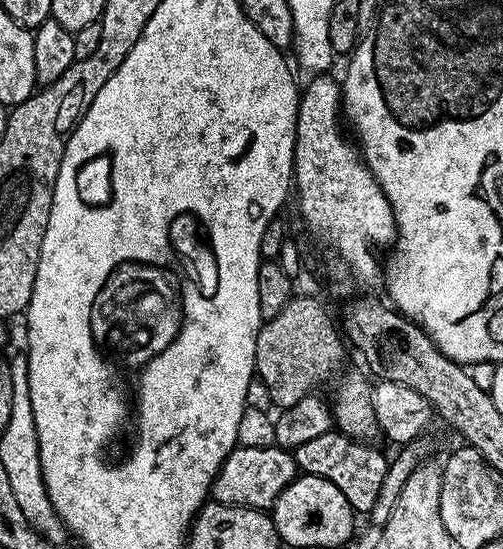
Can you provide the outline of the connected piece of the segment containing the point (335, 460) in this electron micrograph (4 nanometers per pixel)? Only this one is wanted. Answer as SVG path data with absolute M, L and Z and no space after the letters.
M330 431L323 435L315 435L315 439L307 439L307 443L292 450L292 455L297 460L298 470L302 474L310 473L335 483L335 487L339 487L339 491L343 491L343 495L347 495L347 503L351 503L353 510L358 514L367 515L371 511L371 507L375 507L375 499L379 499L379 489L383 487L383 475L387 475L389 470L387 457L384 457L375 446L376 444L373 443L358 441L356 437L349 437L346 433Z

